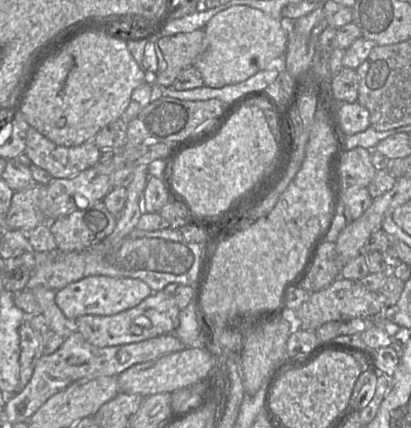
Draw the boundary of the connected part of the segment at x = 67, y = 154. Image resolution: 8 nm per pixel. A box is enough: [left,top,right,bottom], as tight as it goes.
[24,126,100,178]

